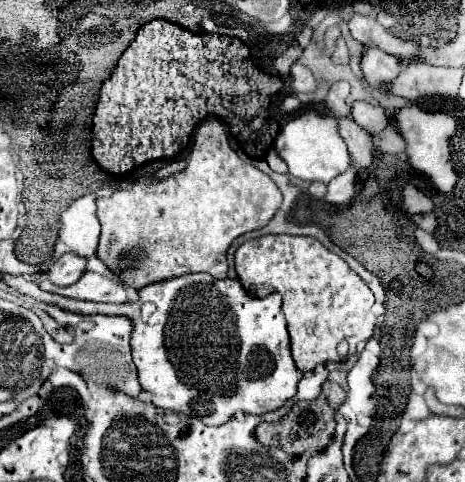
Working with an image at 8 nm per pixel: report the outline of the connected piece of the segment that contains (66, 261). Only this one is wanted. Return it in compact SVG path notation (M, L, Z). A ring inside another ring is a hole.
M63 254L43 274L47 274L47 278L57 286L71 286L79 280L83 270L85 270L85 258L73 256L73 254Z

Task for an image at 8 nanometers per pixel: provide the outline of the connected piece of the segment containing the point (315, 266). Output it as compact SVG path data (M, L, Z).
M269 234L259 240L247 240L235 252L235 270L251 296L263 298L271 292L283 296L281 312L289 326L293 360L301 372L329 360L343 362L361 340L373 334L375 314L371 308L375 298L371 290L345 260L311 236Z

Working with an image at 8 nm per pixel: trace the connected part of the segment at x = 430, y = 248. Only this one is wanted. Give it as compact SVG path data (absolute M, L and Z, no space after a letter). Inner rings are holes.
M417 230L417 232L415 232L415 238L417 238L417 244L419 244L427 254L435 254L435 252L439 250L439 244L437 244L437 240L435 240L433 234L429 234L429 232L425 232L425 230Z

